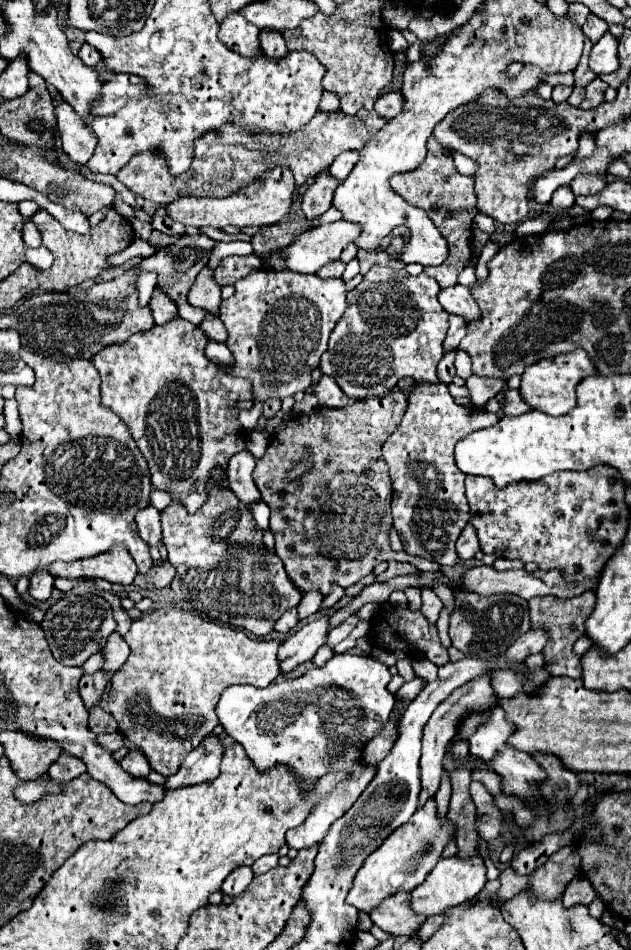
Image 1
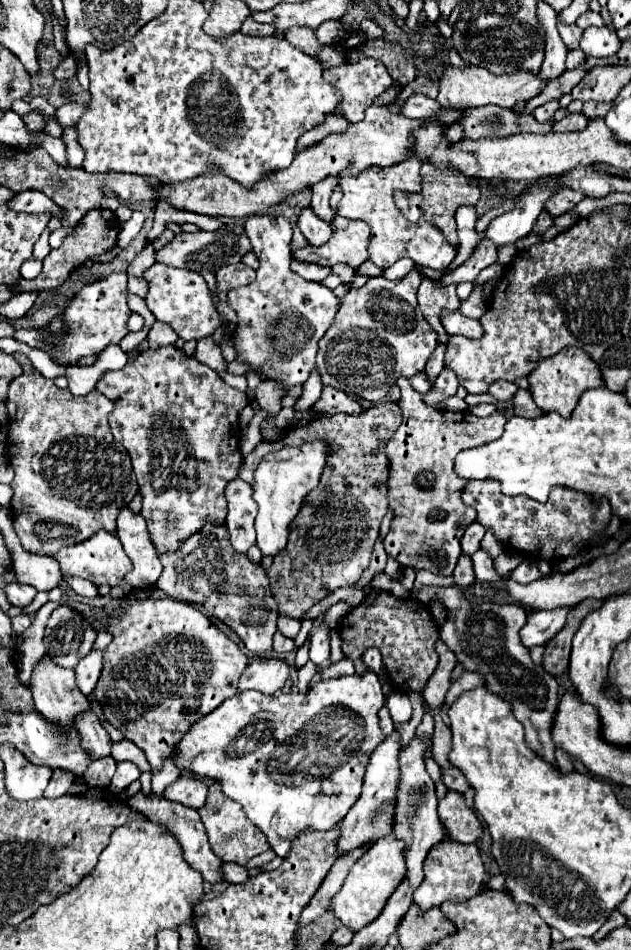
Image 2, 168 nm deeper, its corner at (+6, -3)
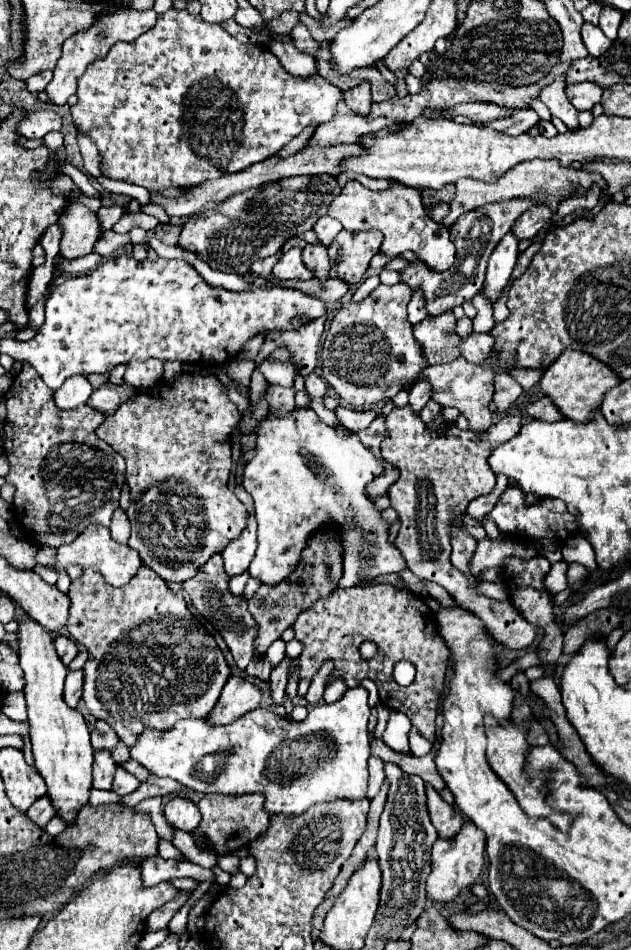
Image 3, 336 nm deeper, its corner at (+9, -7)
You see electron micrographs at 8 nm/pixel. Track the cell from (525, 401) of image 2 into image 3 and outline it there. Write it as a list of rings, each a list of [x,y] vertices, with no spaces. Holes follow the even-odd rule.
[[[538,397],[536,401],[530,401],[524,407],[524,415],[530,419],[538,419],[538,421],[558,421],[560,411],[552,405],[552,401],[548,397]]]

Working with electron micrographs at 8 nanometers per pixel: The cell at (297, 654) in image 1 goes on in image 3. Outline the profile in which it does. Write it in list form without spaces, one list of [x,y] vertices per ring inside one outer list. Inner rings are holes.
[[[232,675],[224,685],[224,691],[220,695],[220,701],[216,703],[216,709],[212,709],[212,715],[208,715],[208,719],[216,725],[232,723],[240,715],[260,707],[262,697],[264,697],[262,689],[256,687],[250,679]]]

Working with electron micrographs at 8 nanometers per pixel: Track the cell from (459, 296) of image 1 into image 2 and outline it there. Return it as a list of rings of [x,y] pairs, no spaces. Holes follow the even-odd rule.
[[[443,311],[441,323],[443,323],[443,327],[449,335],[463,335],[463,337],[469,337],[469,339],[479,339],[483,335],[481,323],[475,321],[475,319],[463,317],[459,311],[455,311],[455,313]]]

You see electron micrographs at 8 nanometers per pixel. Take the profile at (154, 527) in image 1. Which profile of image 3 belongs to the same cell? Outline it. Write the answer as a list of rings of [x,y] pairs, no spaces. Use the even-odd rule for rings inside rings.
[[[118,507],[112,515],[112,523],[110,523],[110,531],[112,531],[112,539],[126,545],[130,539],[130,521],[126,517],[126,513]]]

